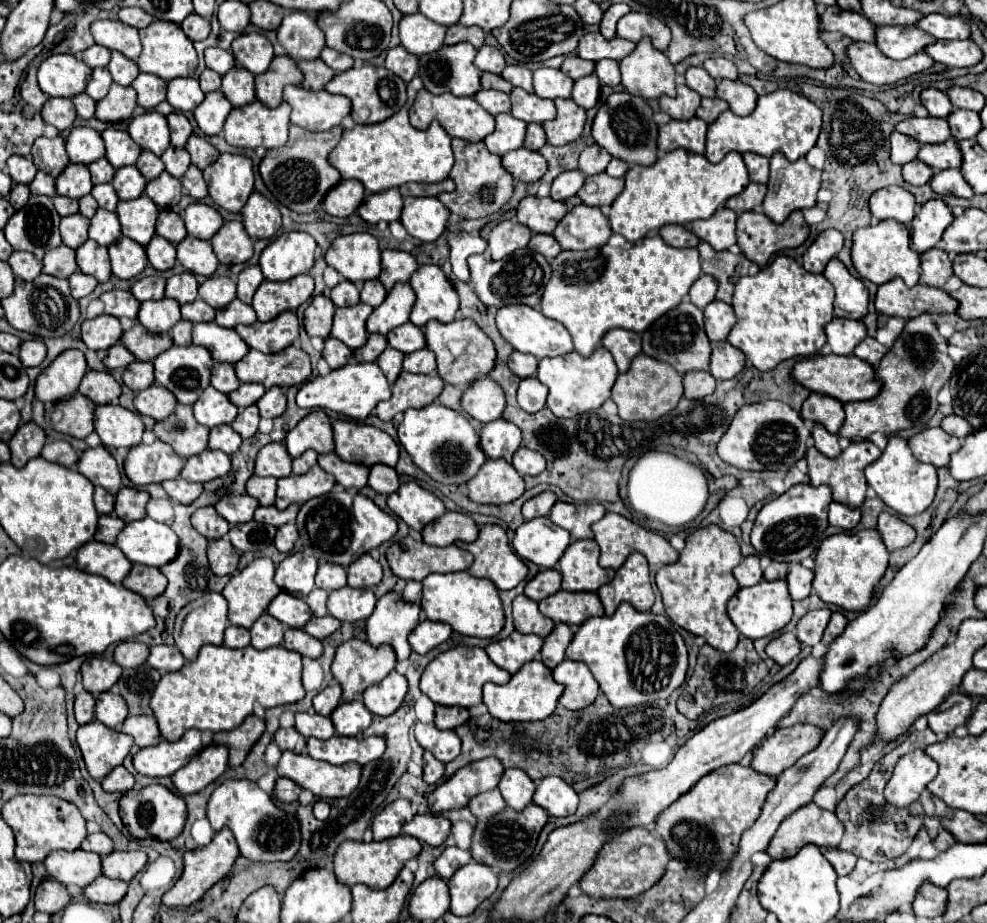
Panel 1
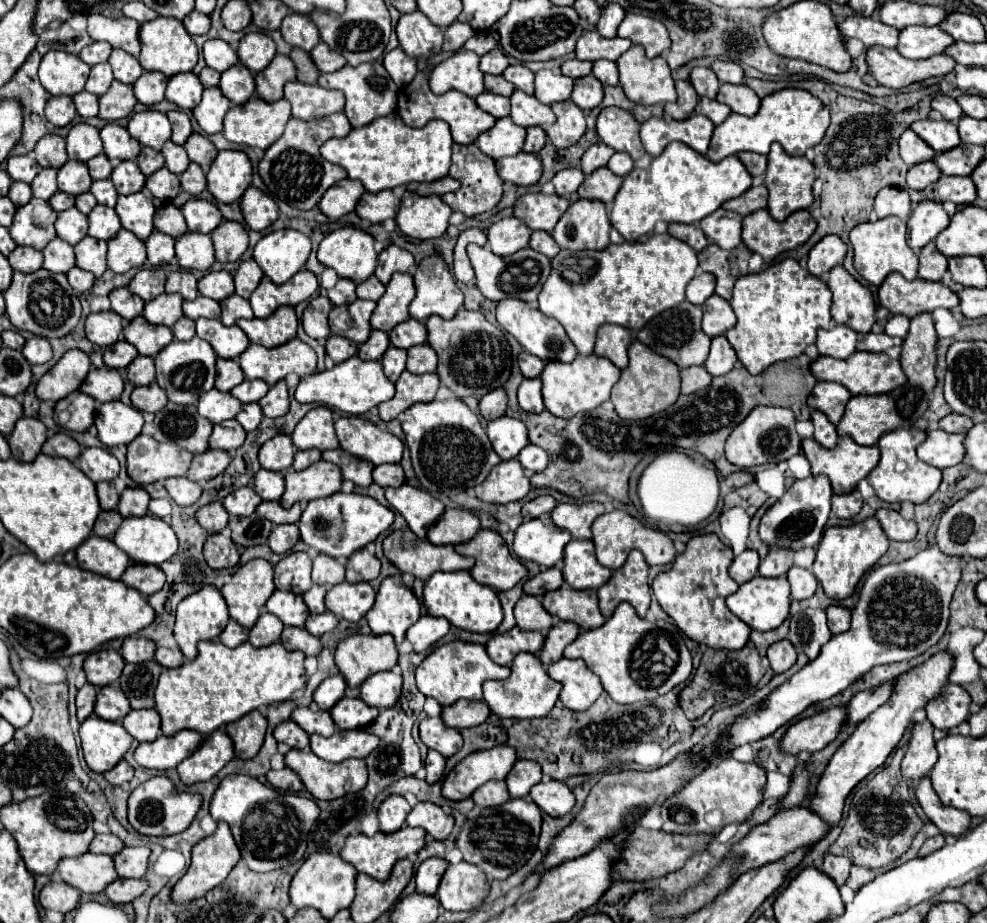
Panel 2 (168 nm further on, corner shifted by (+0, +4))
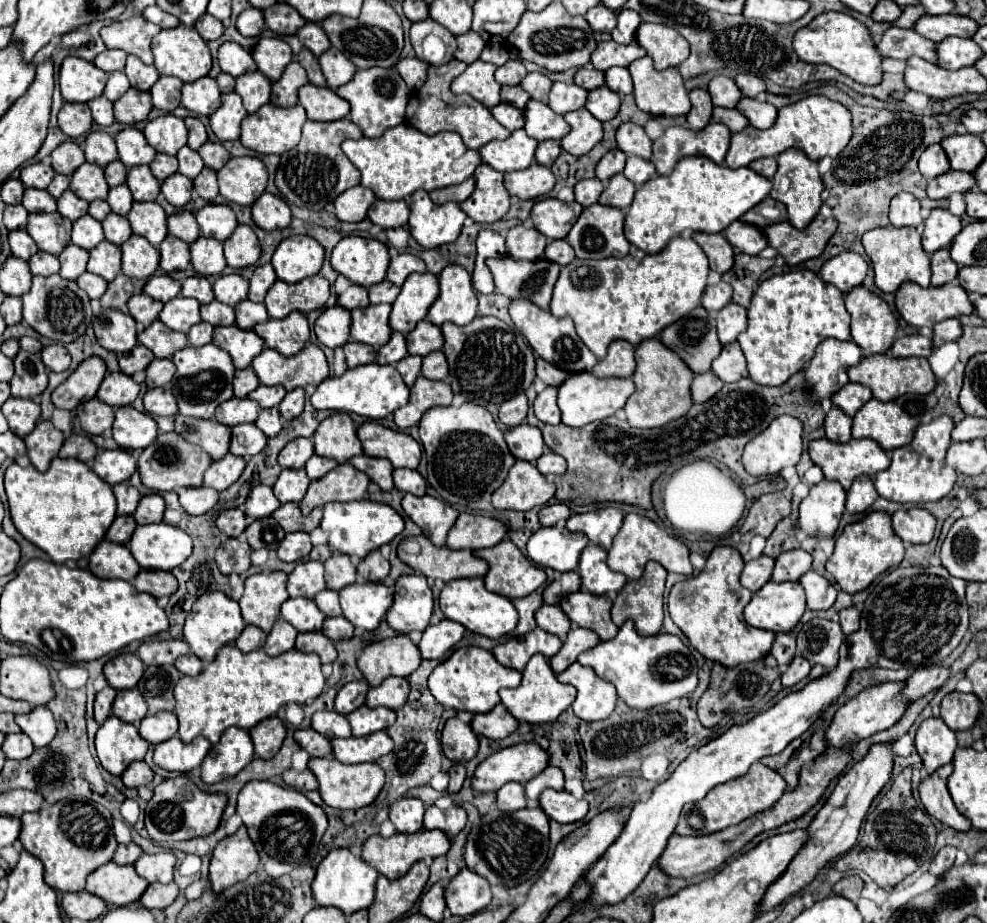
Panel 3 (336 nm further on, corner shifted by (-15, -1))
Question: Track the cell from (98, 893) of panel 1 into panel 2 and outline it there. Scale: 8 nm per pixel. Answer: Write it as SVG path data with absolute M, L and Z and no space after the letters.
M114 880L108 884L108 888L104 888L104 898L114 902L114 904L124 904L134 900L136 896L140 896L146 890L146 880Z

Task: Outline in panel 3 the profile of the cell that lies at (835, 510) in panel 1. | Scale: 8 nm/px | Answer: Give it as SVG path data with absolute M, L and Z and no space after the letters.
M859 475L851 489L847 491L847 511L849 513L861 513L865 511L879 495L875 493L873 479L869 475Z

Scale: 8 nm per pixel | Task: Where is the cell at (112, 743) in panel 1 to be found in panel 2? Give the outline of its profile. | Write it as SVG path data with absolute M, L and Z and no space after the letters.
M90 716L80 726L80 740L84 760L92 772L106 772L114 768L132 746L132 736L118 722L106 722Z

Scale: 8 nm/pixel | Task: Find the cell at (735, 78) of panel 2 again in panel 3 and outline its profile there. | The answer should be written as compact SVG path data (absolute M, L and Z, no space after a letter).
M741 73L735 77L735 83L737 87L741 89L741 93L745 97L759 97L763 91L765 91L765 81L753 73Z

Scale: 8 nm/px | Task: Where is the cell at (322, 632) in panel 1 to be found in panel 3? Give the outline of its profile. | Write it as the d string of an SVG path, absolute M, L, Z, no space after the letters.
M331 617L331 619L325 619L321 631L323 631L331 641L335 641L335 643L353 637L353 625L351 625L345 617Z

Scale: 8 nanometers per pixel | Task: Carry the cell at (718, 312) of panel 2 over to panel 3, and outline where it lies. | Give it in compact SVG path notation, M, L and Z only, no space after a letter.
M729 303L717 313L717 335L723 345L733 343L737 335L743 333L745 329L747 329L747 309L745 307L737 303Z

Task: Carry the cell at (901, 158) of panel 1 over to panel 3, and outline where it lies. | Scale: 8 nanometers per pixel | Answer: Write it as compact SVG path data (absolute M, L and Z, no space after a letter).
M929 145L927 151L923 151L923 155L919 159L919 171L925 179L935 179L935 177L947 173L949 169L951 169L949 159L941 145Z

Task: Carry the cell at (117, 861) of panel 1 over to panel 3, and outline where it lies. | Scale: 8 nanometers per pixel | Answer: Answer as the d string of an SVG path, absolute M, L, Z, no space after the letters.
M171 851L167 853L157 853L157 855L141 855L139 861L135 863L137 873L147 879L149 883L171 883L173 881L173 869L175 869L175 855Z

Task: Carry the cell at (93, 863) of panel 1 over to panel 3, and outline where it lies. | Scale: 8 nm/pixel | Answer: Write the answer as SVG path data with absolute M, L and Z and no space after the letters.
M111 861L87 877L85 891L101 897L107 905L121 907L139 901L147 887L149 881L139 877L133 865L123 867Z

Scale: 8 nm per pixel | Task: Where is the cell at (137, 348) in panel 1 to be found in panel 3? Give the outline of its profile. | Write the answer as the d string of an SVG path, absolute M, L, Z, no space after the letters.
M155 319L143 333L139 333L139 343L145 345L157 359L169 359L175 351L187 347L187 335L167 329L163 321Z

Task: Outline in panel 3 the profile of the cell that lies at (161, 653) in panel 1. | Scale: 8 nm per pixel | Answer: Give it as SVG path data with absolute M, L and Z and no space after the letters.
M189 653L189 655L179 657L179 659L175 661L175 667L177 667L183 675L195 677L195 675L199 675L199 673L203 671L203 661L199 661L193 653Z

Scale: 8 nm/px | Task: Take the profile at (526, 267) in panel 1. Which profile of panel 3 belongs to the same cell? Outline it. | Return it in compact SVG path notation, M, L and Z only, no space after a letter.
M501 257L487 261L495 277L495 287L509 299L529 299L541 309L549 309L553 297L553 285L559 277L559 265L541 261L517 261L513 257Z

